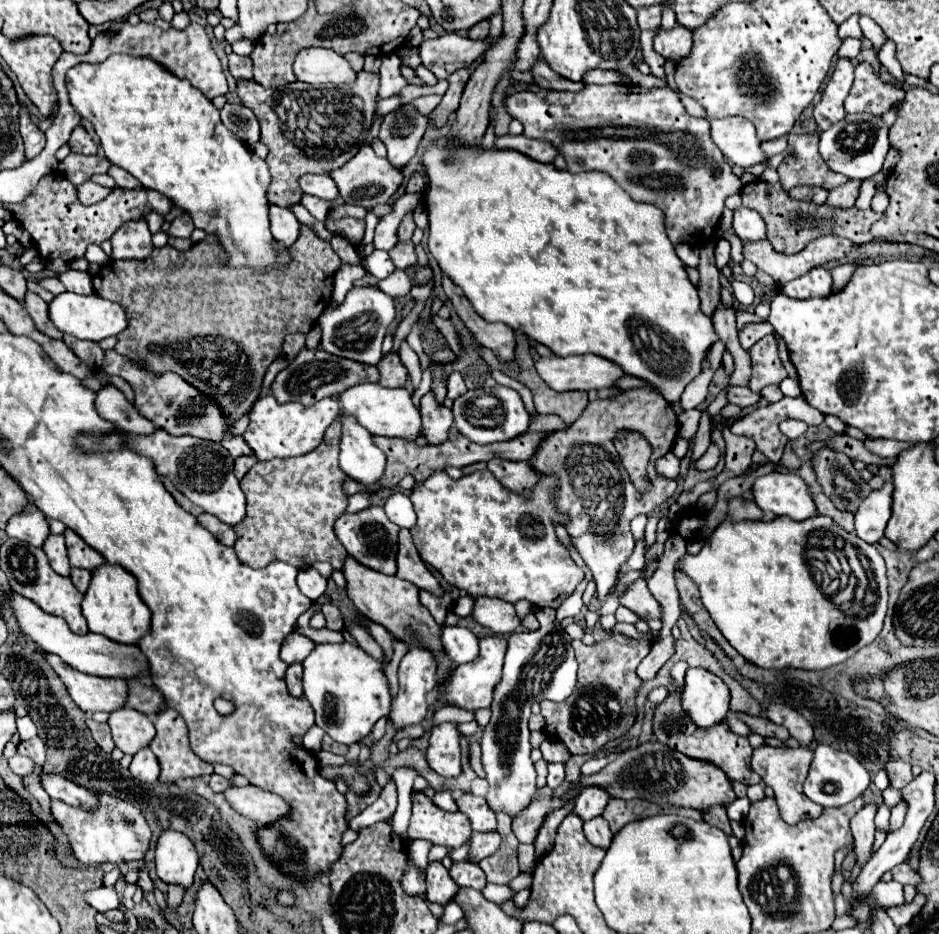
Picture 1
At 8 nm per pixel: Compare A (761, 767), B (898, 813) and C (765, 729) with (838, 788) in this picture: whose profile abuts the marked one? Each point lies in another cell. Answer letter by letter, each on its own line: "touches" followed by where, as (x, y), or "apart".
A: touches (804, 780)
B: apart
C: apart

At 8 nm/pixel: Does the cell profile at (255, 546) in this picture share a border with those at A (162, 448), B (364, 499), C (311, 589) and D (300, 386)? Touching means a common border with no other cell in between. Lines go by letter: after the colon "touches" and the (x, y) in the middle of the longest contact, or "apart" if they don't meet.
A: touches (245, 504)
B: touches (346, 504)
C: touches (306, 567)
D: apart

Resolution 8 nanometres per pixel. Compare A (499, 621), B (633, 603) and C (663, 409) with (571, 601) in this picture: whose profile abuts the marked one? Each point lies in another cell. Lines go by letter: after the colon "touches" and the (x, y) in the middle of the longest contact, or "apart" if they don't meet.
A: apart
B: apart
C: touches (591, 572)

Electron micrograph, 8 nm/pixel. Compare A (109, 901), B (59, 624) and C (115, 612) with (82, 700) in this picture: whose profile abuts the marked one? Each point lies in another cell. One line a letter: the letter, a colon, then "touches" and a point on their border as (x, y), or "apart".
A: apart
B: touches (82, 671)
C: apart

